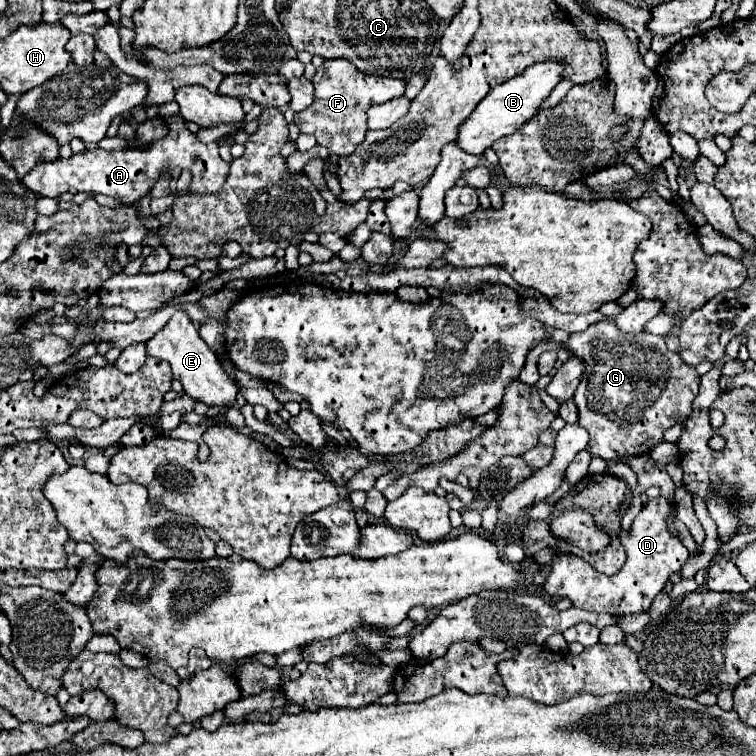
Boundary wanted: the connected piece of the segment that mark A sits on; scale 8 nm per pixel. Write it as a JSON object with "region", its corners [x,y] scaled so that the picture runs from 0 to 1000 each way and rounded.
{"region":[[[239,152],[216,155],[216,165],[221,168],[221,179],[189,197],[126,197],[123,202],[99,202],[91,210],[52,216],[30,234],[30,242],[57,261],[75,261],[99,247],[104,255],[144,258],[165,271],[176,271],[200,253],[200,247],[216,231],[216,226],[224,226],[229,231],[231,224],[250,224],[255,234],[250,245],[253,258],[269,261],[287,255],[295,247],[303,229],[303,216],[290,208],[287,189],[266,189],[261,179],[247,171],[245,157],[239,157]]]}

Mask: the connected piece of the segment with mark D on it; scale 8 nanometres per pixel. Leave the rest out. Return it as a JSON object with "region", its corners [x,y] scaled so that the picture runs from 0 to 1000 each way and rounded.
{"region":[[[872,655],[869,660],[856,663],[832,702],[821,700],[819,716],[829,726],[829,742],[813,763],[792,758],[787,750],[758,731],[737,731],[729,745],[729,758],[721,769],[721,782],[729,790],[750,790],[758,803],[787,811],[806,811],[819,816],[829,811],[856,808],[885,763],[890,758],[901,758],[901,750],[909,742],[909,726],[893,708],[885,705],[882,684],[896,684],[896,671]]]}

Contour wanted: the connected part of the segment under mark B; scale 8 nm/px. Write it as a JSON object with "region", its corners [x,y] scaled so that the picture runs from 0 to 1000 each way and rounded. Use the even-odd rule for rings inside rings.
{"region":[[[737,75],[724,78],[716,83],[705,83],[705,86],[694,89],[692,97],[655,112],[652,120],[647,120],[647,126],[642,126],[636,131],[636,136],[631,139],[626,152],[607,168],[604,189],[612,194],[612,200],[634,205],[642,197],[647,197],[652,192],[652,187],[684,173],[694,160],[700,160],[716,144],[718,134],[729,126],[729,120],[742,107],[747,89],[750,89],[750,83],[745,78],[737,78]]]}

